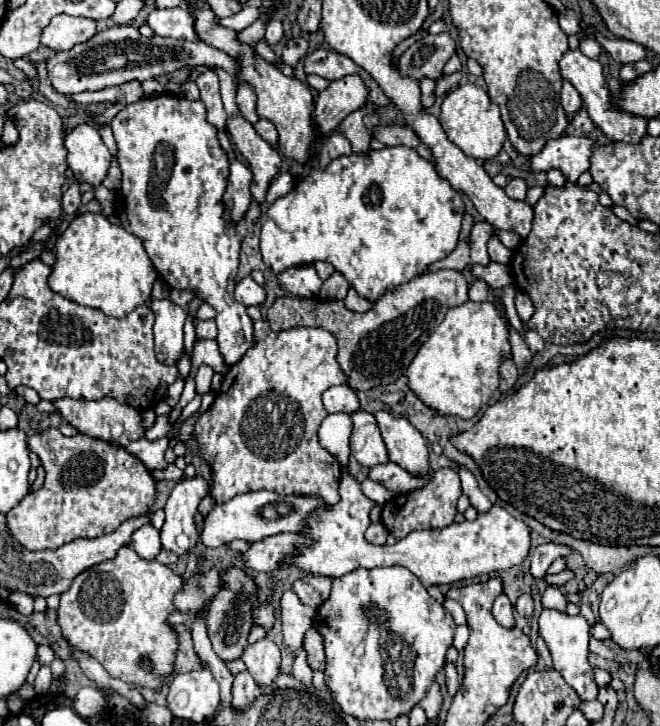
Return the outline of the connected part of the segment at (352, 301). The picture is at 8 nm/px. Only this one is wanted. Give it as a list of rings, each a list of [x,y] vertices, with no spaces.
[[[349,289],[347,297],[345,297],[345,305],[349,305],[349,309],[353,309],[353,311],[365,313],[365,311],[369,311],[373,307],[373,301],[363,299],[355,289]]]

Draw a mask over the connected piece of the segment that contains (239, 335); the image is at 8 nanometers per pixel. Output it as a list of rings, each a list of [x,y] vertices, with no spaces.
[[[151,95],[119,111],[113,117],[111,127],[117,141],[117,163],[123,173],[117,197],[119,213],[115,215],[129,233],[143,241],[151,263],[169,287],[191,289],[217,311],[215,321],[219,333],[215,341],[219,353],[227,365],[235,365],[247,353],[249,345],[253,345],[253,321],[245,313],[245,307],[233,297],[241,241],[235,235],[235,227],[223,221],[225,207],[221,205],[221,197],[229,179],[229,159],[219,145],[217,129],[205,119],[205,105],[181,95]]]

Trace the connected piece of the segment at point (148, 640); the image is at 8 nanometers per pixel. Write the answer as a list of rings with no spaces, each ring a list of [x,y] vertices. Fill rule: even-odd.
[[[123,545],[119,547],[115,559],[85,569],[73,579],[71,587],[65,593],[61,593],[57,623],[61,627],[63,637],[79,651],[95,657],[111,677],[117,677],[125,683],[139,683],[157,689],[163,681],[167,681],[165,675],[173,671],[177,637],[171,625],[167,623],[167,617],[171,611],[175,611],[173,597],[181,589],[181,583],[181,577],[177,577],[167,565],[161,565],[159,561],[141,559],[129,545]],[[143,657],[151,659],[153,673],[145,671],[145,667],[139,663]]]

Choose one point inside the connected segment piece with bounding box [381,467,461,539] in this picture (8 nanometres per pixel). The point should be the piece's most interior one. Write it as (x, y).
(435, 505)

